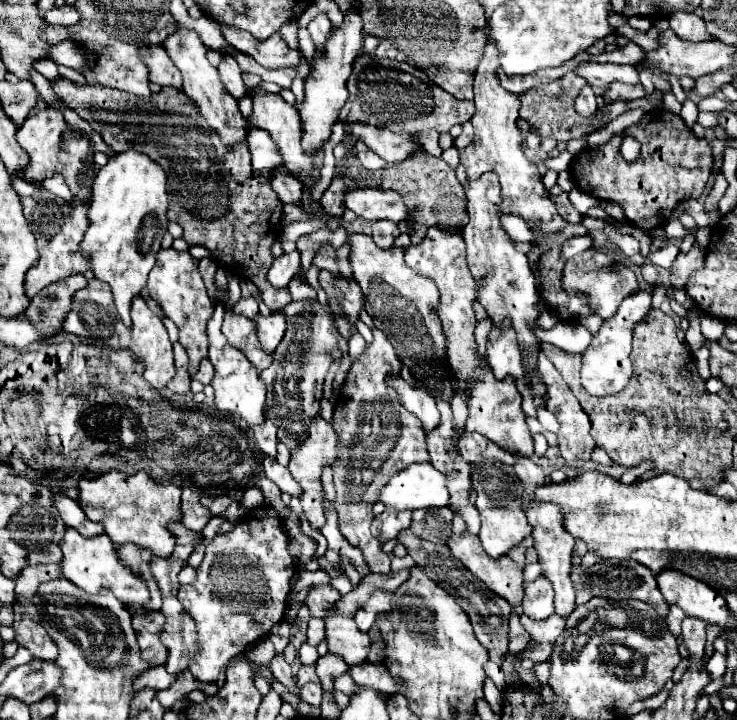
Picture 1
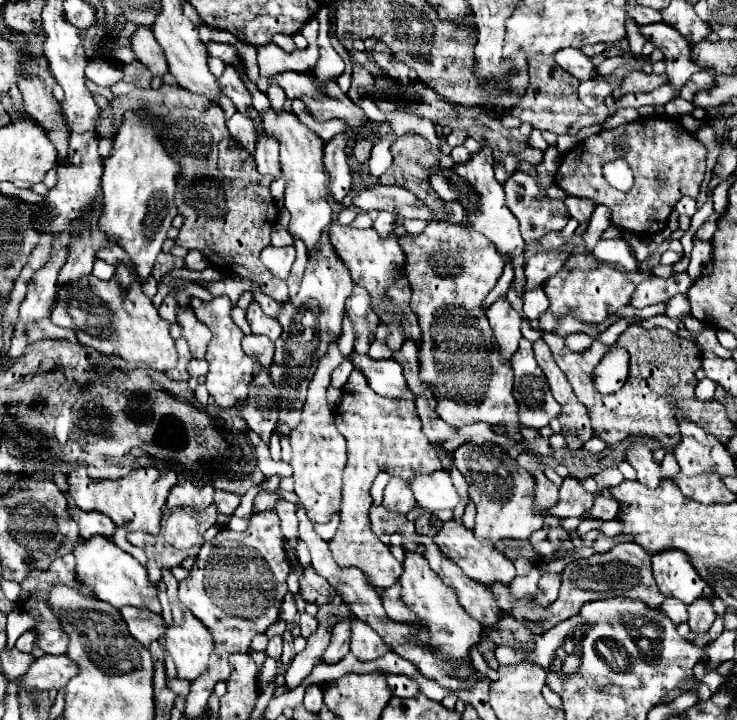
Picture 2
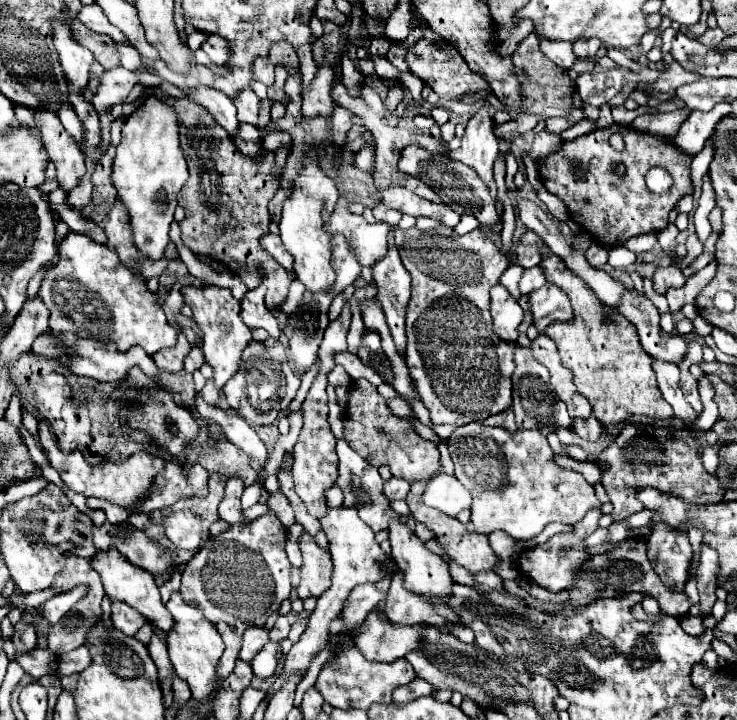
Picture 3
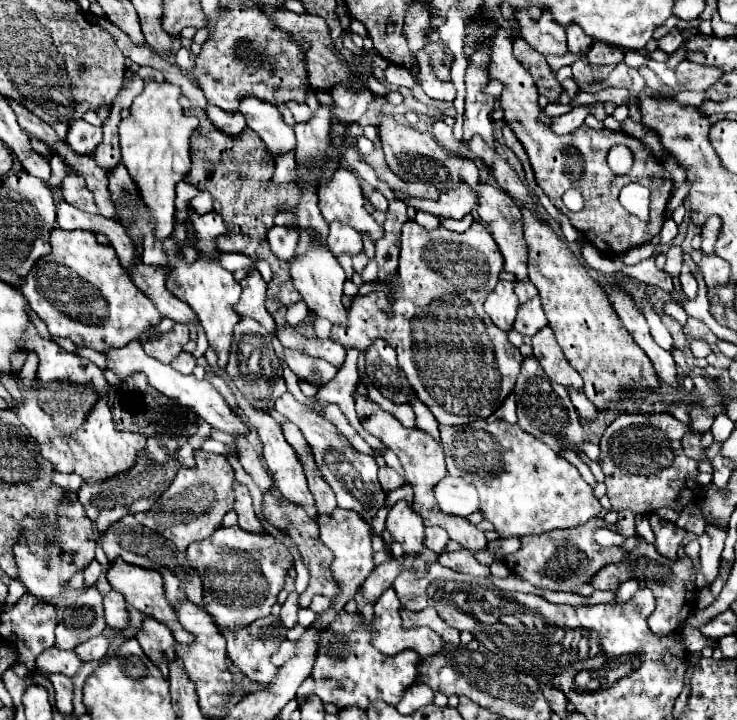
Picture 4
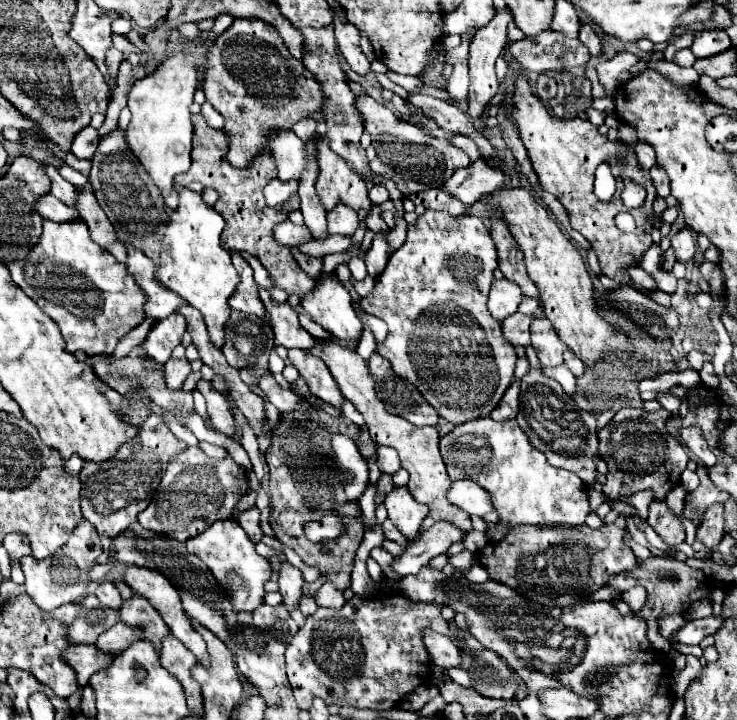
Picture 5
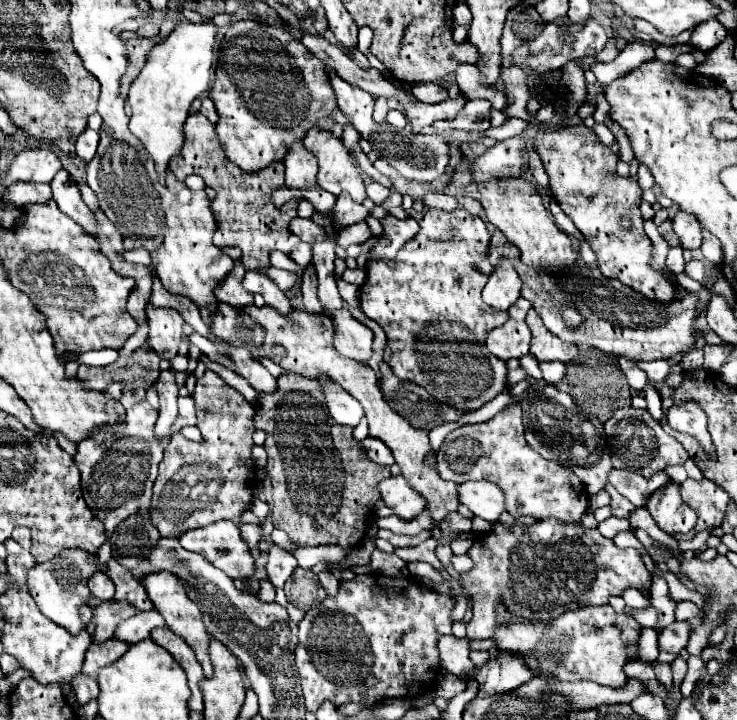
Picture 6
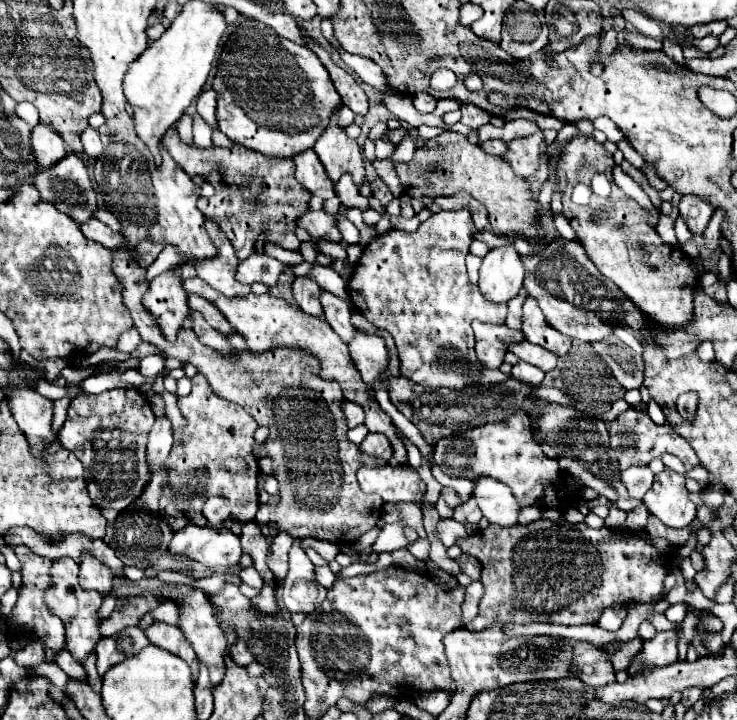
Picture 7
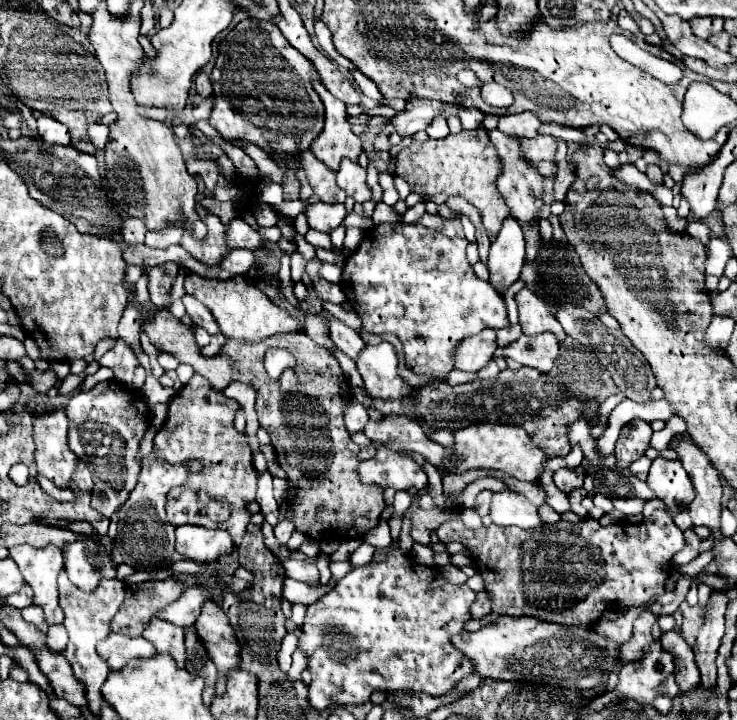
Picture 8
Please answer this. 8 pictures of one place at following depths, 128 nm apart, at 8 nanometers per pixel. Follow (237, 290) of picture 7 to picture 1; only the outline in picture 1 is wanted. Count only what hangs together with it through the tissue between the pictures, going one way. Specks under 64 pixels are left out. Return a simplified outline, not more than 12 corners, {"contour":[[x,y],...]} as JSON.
{"contour":[[256,314],[258,340],[272,354],[286,330],[284,316]]}

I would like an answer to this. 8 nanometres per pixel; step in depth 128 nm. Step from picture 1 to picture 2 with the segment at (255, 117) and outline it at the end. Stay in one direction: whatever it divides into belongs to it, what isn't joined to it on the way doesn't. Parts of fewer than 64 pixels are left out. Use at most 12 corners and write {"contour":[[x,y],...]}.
{"contour":[[268,110],[280,142],[288,232],[308,256],[332,222],[324,142],[296,114]]}

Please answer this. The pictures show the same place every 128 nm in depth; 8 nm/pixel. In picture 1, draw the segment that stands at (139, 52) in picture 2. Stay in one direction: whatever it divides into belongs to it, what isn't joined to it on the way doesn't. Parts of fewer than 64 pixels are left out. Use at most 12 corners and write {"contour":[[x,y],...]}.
{"contour":[[146,44],[140,52],[150,82],[180,88],[180,70],[162,46]]}

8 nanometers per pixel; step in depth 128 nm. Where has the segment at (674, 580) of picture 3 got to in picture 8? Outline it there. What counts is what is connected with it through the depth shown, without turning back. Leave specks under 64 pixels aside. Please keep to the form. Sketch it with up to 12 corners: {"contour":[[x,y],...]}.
{"contour":[[658,456],[646,482],[672,516],[692,502],[692,480],[680,460]]}

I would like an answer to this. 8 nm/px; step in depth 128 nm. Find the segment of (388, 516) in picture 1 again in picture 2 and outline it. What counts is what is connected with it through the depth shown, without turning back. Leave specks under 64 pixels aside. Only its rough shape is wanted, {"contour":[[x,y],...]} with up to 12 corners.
{"contour":[[390,478],[384,490],[386,508],[408,514],[414,496],[408,480]]}

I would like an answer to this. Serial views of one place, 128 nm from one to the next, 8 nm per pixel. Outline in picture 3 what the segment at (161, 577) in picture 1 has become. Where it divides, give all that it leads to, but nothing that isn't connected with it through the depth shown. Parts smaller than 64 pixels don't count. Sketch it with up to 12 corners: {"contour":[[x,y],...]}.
{"contour":[[180,592],[166,608],[176,620],[166,638],[176,676],[194,700],[220,688],[224,652],[216,626]]}

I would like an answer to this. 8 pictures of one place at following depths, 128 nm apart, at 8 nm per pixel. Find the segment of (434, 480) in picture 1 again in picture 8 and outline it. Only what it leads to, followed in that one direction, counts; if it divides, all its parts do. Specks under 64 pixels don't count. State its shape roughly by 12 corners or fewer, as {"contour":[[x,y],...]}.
{"contour":[[512,490],[496,492],[490,508],[498,526],[542,528],[534,504]]}

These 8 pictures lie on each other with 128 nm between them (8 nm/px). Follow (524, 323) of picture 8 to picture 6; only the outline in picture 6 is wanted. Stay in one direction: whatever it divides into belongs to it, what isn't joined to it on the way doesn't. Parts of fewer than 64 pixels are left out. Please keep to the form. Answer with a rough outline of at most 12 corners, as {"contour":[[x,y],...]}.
{"contour":[[534,308],[526,324],[532,330],[530,352],[540,360],[572,362],[576,346],[554,336]]}

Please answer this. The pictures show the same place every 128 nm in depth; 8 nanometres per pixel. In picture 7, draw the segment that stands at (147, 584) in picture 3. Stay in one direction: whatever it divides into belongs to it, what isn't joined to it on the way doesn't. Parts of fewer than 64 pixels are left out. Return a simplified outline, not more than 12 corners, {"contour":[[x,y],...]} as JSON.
{"contour":[[188,586],[162,596],[180,600],[178,628],[208,666],[212,684],[226,672],[226,632],[208,596]]}

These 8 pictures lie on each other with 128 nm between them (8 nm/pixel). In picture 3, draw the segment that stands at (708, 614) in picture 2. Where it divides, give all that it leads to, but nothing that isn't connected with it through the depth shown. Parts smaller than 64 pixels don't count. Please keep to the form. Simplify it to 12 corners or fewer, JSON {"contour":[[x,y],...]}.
{"contour":[[702,546],[698,576],[700,614],[716,602],[718,554]]}

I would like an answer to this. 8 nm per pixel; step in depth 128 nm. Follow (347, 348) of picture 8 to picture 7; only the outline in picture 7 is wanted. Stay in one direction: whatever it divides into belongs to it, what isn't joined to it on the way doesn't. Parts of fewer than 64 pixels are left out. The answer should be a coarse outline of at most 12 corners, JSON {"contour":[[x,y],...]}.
{"contour":[[322,292],[324,318],[350,344],[356,328],[350,322],[350,304]]}

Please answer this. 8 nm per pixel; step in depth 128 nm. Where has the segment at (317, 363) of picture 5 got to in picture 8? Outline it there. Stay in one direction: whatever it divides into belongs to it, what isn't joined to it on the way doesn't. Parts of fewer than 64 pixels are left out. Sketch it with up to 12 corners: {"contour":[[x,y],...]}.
{"contour":[[360,402],[344,408],[350,434],[362,432],[368,412]]}

